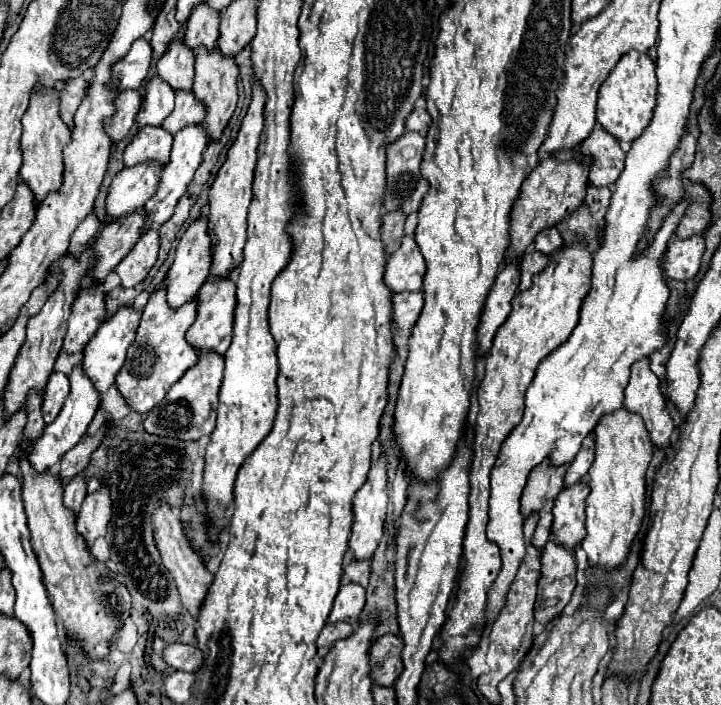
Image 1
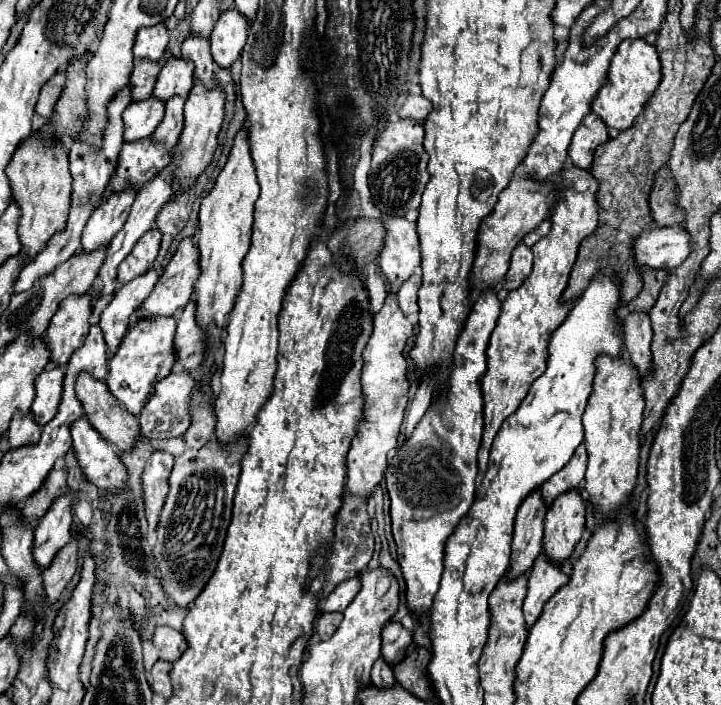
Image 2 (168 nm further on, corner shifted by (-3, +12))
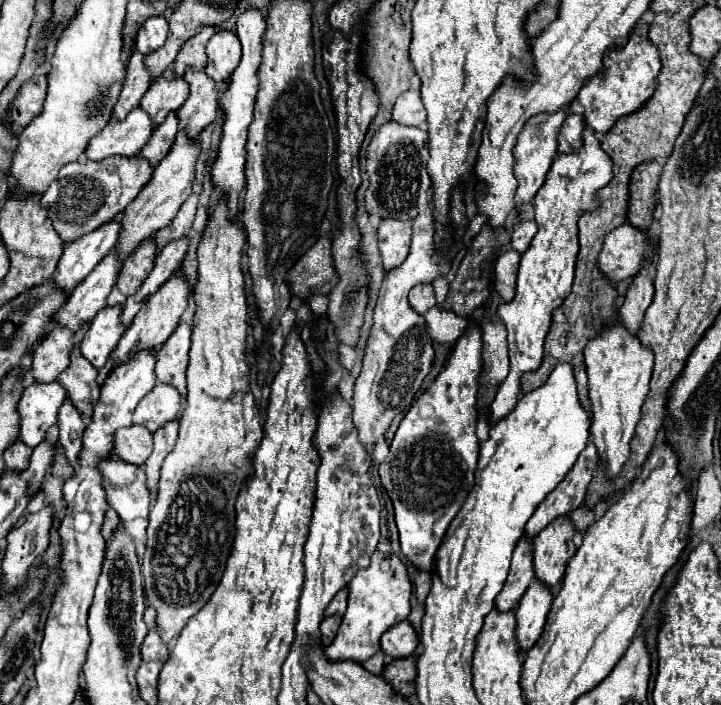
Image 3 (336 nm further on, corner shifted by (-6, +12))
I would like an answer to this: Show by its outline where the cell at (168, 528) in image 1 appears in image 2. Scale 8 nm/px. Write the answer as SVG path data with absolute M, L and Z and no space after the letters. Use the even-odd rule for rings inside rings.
M156 452L142 474L144 484L144 504L146 504L146 520L150 532L156 532L160 522L160 512L164 506L164 500L168 496L168 478L174 468L174 456L170 452Z

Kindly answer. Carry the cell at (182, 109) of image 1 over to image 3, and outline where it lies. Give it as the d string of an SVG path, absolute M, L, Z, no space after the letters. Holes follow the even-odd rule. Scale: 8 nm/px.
M173 112L159 128L155 128L151 140L143 146L143 152L139 156L143 156L151 166L157 166L169 154L179 130L177 126L179 126L179 120L175 120L175 112Z

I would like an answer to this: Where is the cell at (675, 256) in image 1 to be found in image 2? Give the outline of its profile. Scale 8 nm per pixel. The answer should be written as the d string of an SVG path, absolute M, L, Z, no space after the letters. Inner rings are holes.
M684 226L650 228L636 238L634 256L640 266L676 270L692 252L692 238Z

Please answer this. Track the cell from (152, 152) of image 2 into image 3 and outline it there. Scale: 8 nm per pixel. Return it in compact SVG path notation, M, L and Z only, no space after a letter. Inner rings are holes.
M111 156L111 160L103 160L103 164L95 164L91 160L75 160L59 170L57 178L49 184L39 202L47 210L47 216L53 222L59 238L69 244L93 232L101 224L115 220L115 216L147 184L151 174L153 168L139 156ZM93 180L99 188L93 188Z

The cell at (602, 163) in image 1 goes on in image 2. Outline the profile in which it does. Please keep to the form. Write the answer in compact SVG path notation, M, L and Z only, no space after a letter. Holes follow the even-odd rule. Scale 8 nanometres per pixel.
M588 114L584 118L584 124L574 132L572 144L570 144L570 160L578 168L590 168L594 150L608 140L608 126L596 116Z

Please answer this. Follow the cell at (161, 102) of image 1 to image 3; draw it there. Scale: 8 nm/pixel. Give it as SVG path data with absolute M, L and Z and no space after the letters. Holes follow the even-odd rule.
M135 108L125 120L109 122L95 138L91 138L85 158L101 162L109 156L137 156L151 134L151 118L145 116L141 108Z

